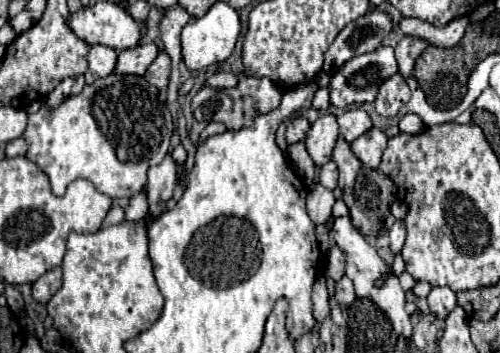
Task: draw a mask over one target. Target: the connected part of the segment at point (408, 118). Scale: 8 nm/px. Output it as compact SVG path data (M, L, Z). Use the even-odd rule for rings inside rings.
M408 113L408 115L404 115L398 127L400 127L400 131L402 131L402 133L410 133L410 135L422 133L422 131L426 129L424 121L422 121L418 115L414 115L414 113Z

